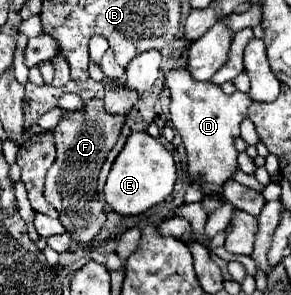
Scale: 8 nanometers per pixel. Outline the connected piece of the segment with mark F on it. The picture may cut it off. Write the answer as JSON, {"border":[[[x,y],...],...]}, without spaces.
{"border":[[[88,98],[84,100],[84,108],[68,110],[52,130],[56,138],[56,160],[46,174],[44,198],[58,210],[60,222],[76,242],[90,242],[106,222],[104,206],[96,194],[96,180],[124,122],[126,116],[110,116],[106,112],[102,98]]]}

